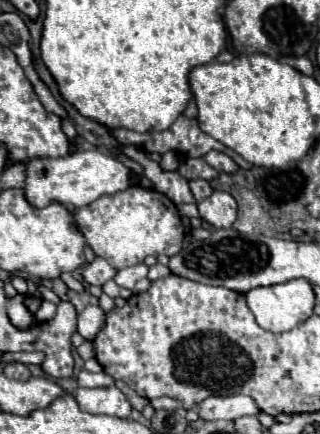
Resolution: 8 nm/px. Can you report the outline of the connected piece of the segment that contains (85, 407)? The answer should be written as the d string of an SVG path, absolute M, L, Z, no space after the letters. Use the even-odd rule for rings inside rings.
M78 388L74 392L74 398L82 412L88 414L108 414L116 418L128 418L132 412L132 406L128 404L126 396L116 388Z

